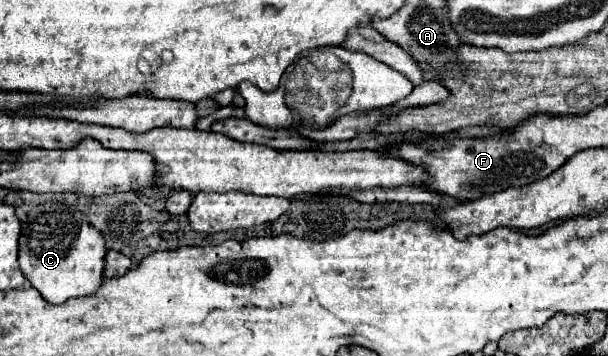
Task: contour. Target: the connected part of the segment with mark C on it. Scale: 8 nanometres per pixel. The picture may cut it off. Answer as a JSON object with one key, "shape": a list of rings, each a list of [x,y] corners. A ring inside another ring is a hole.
{"shape":[[[54,197],[42,201],[36,207],[32,207],[32,211],[28,211],[28,217],[22,223],[18,239],[18,263],[24,277],[48,303],[64,303],[72,297],[94,293],[104,279],[102,275],[104,257],[106,257],[106,247],[104,239],[100,237],[100,231],[88,223],[86,215],[74,203],[66,203],[66,197]]]}

